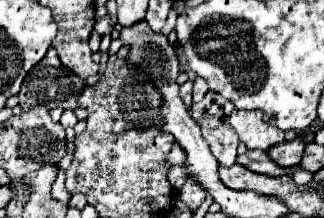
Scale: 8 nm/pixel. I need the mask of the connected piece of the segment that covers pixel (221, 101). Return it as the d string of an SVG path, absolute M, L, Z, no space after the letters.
M208 91L200 103L194 103L190 107L192 119L196 119L196 123L200 123L202 127L204 141L210 145L216 161L224 167L234 165L236 161L238 135L228 123L232 111L234 105L222 95L216 95L216 91Z

